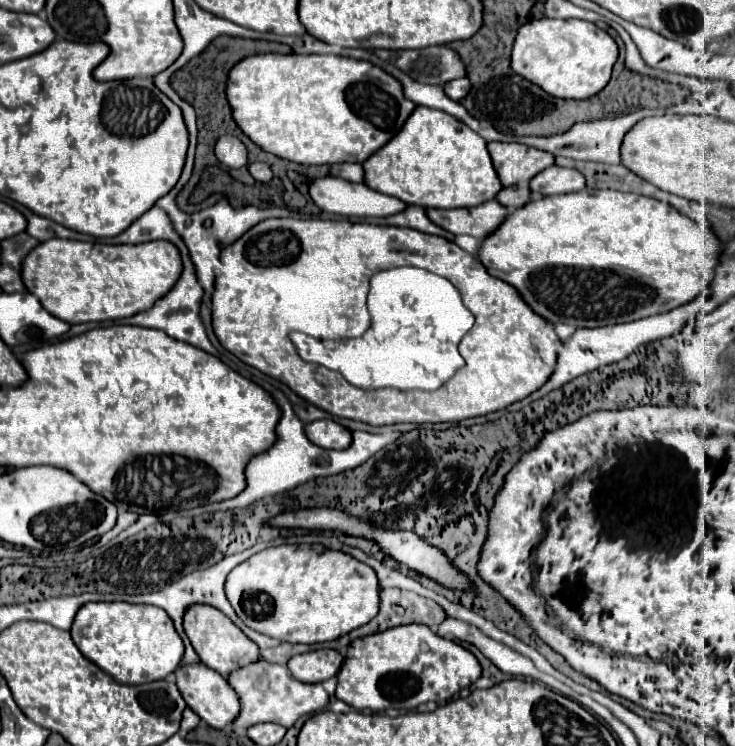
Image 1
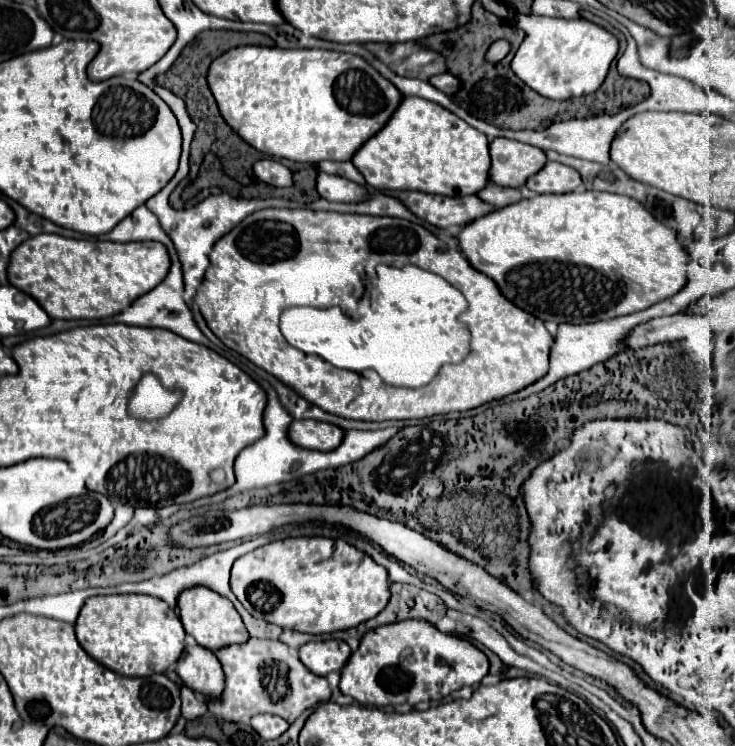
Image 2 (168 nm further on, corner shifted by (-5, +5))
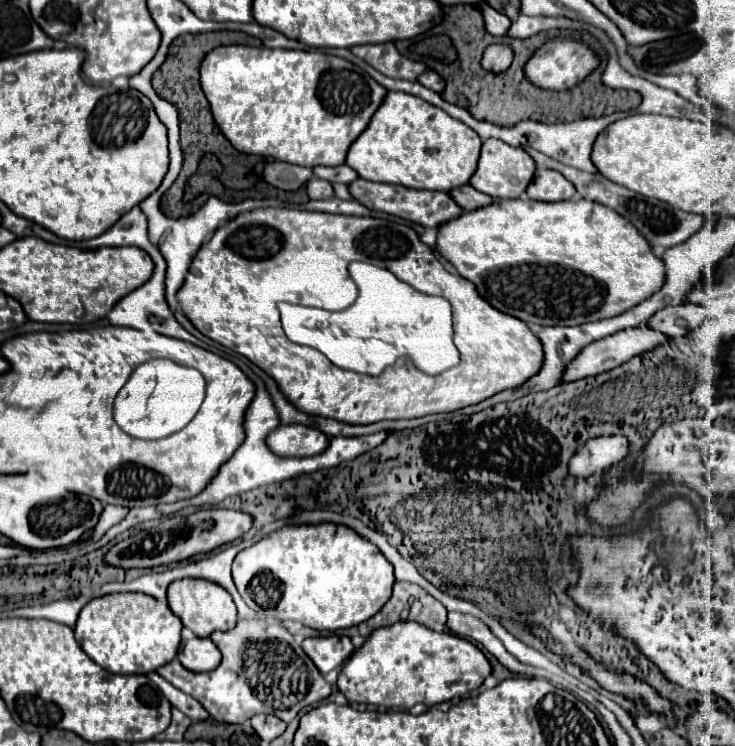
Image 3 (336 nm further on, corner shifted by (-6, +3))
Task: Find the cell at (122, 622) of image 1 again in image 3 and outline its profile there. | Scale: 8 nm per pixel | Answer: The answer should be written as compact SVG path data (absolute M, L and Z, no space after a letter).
M106 594L88 602L74 626L82 650L102 668L116 674L148 674L172 662L180 648L182 622L166 602L148 594Z

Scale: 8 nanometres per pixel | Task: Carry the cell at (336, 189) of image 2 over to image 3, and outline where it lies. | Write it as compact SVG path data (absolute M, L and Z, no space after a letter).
M312 178L308 182L308 196L312 200L324 200L324 198L332 198L334 196L334 188L330 182L320 180L320 178Z

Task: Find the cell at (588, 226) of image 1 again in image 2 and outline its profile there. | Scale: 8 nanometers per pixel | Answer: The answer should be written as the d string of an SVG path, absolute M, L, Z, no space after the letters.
M569 192L569 194L539 194L533 196L529 200L519 200L515 204L509 204L505 208L499 210L491 210L485 216L465 224L461 228L461 232L457 234L459 240L459 248L461 254L467 258L467 262L481 274L489 276L499 292L513 302L517 308L537 316L539 320L551 320L551 322L571 322L571 324L581 324L581 322L597 322L603 318L617 318L617 316L625 316L637 310L645 310L653 304L657 304L661 298L669 298L673 296L673 292L679 292L685 286L687 280L687 262L689 256L685 256L685 248L679 244L677 236L673 236L673 232L669 232L669 228L661 228L661 224L657 224L653 220L653 216L649 216L645 212L645 208L641 208L641 204L637 204L635 200L629 200L627 196L617 196L617 194L609 194L609 192Z

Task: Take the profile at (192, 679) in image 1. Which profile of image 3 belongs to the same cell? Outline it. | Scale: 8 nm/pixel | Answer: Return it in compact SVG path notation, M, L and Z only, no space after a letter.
M190 638L182 644L178 660L186 670L210 672L220 662L220 650L210 642L210 638Z

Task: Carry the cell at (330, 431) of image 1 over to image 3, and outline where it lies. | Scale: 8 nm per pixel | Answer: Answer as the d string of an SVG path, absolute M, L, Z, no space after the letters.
M288 424L278 426L268 436L268 446L278 456L316 456L326 450L330 438L314 426L304 424Z

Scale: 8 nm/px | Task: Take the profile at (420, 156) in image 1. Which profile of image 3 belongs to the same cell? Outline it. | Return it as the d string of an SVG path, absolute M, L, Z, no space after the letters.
M388 92L366 132L350 146L346 164L364 180L450 192L470 182L478 168L480 146L480 136L444 110L406 92Z

